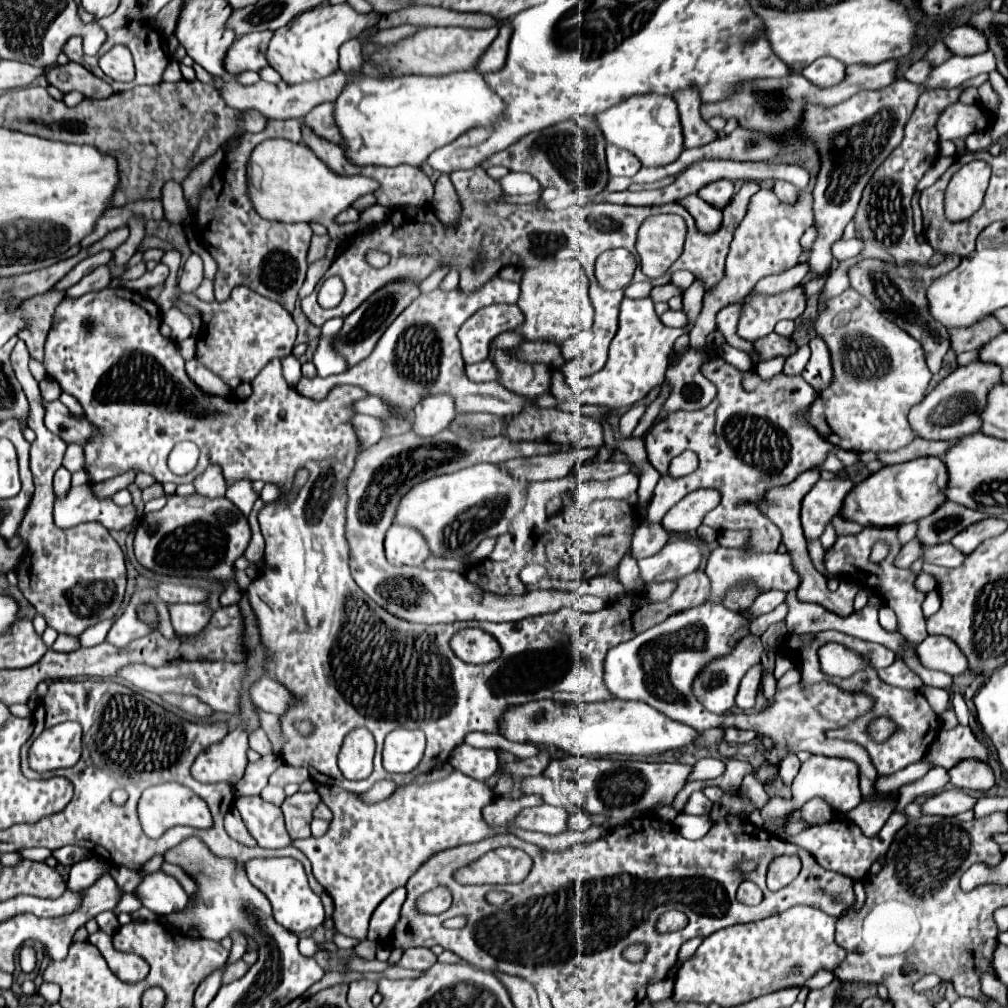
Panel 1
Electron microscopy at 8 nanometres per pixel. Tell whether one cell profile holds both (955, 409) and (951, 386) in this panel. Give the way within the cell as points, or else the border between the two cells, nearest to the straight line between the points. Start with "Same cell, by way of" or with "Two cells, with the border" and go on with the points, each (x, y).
Same cell, by way of (958, 398)

